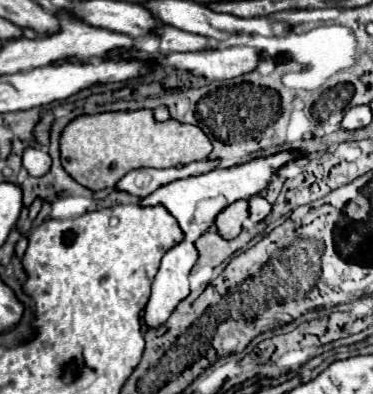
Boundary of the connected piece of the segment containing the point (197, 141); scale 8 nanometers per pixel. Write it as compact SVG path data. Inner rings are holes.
M141 109L141 111L119 111L119 113L99 113L99 115L83 115L75 119L61 135L61 163L65 171L81 185L103 191L107 187L113 187L121 177L125 177L133 169L141 167L177 167L187 165L193 161L203 161L211 153L211 141L203 131L195 125L183 125L175 123L175 119L169 119L167 123L157 123L153 119L153 111Z

